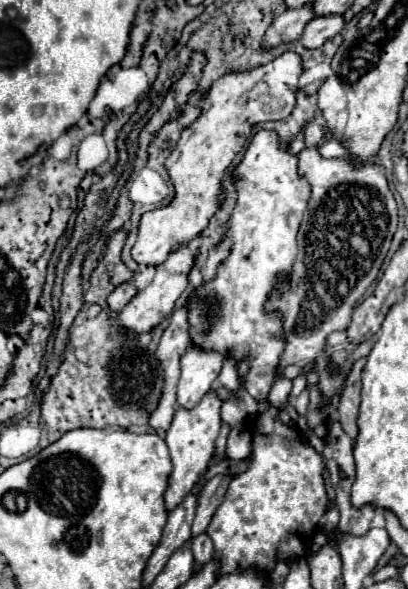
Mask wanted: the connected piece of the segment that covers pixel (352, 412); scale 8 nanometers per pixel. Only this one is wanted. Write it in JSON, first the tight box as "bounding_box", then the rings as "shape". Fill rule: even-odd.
{"bounding_box":[338,359,366,445],"shape":[[[358,359],[354,363],[354,371],[350,373],[350,379],[346,381],[346,391],[340,397],[338,405],[338,421],[346,435],[352,439],[352,445],[356,445],[358,437],[358,413],[360,413],[360,389],[362,389],[362,369],[366,365],[366,359]]]}

